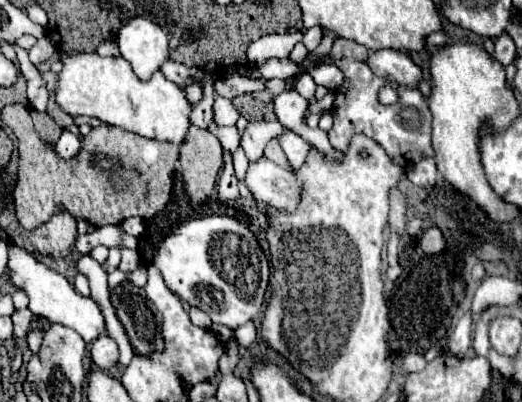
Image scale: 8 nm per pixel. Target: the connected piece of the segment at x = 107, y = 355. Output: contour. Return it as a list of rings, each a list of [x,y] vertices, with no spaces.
[[[107,335],[95,339],[95,341],[91,343],[91,359],[93,359],[93,363],[95,363],[99,369],[103,369],[103,371],[115,367],[115,365],[119,363],[117,343],[115,343],[113,339],[109,339]]]

